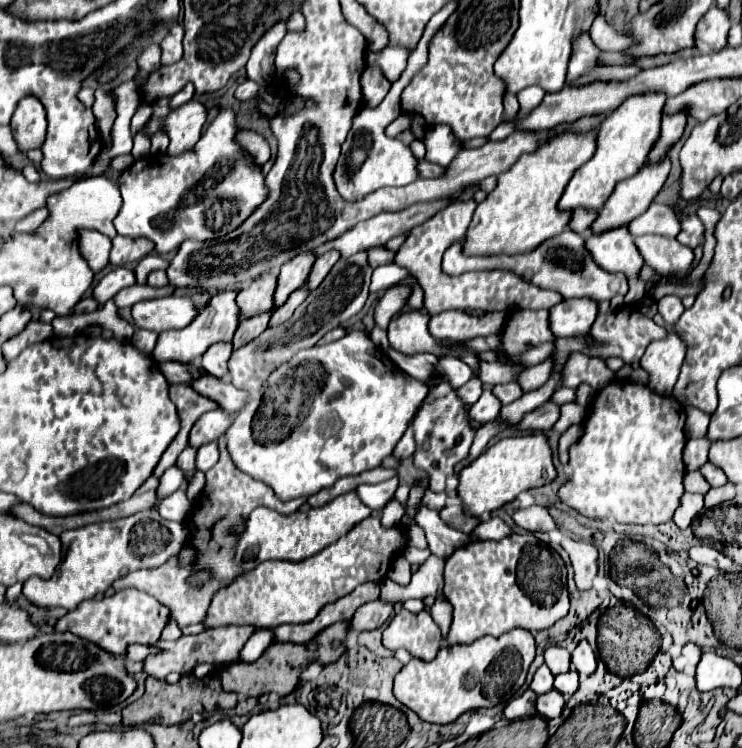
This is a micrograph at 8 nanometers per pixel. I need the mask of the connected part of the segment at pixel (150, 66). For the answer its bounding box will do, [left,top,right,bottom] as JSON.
[137,44,161,74]

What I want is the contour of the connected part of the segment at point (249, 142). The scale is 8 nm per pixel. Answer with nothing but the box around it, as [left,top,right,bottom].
[239,126,271,166]

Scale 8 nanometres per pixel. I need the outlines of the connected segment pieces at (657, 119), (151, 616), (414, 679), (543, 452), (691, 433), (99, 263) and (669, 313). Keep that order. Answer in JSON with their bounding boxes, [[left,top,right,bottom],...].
[[561,92,667,210],[57,588,169,654],[393,628,535,724],[457,432,557,516],[684,407,711,438],[79,230,111,274],[659,296,683,328]]

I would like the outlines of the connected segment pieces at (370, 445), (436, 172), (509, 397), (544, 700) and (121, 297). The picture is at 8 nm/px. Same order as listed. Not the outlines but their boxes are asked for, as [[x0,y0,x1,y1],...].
[[225,330,429,500],[417,160,445,178],[493,382,523,404],[537,690,565,720],[115,284,175,308]]

